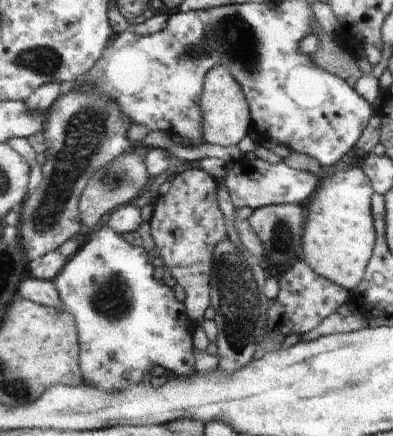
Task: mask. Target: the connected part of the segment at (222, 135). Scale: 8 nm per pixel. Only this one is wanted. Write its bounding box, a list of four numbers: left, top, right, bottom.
[201,65,255,145]

